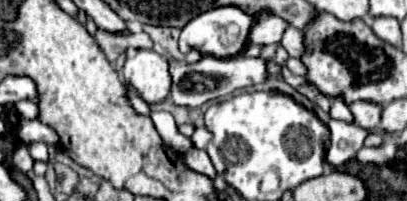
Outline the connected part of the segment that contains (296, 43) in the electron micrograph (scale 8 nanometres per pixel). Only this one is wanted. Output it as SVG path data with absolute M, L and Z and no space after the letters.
M289 26L289 28L285 30L285 34L283 34L281 46L289 52L289 56L301 58L301 56L305 54L305 34L303 34L303 30Z

